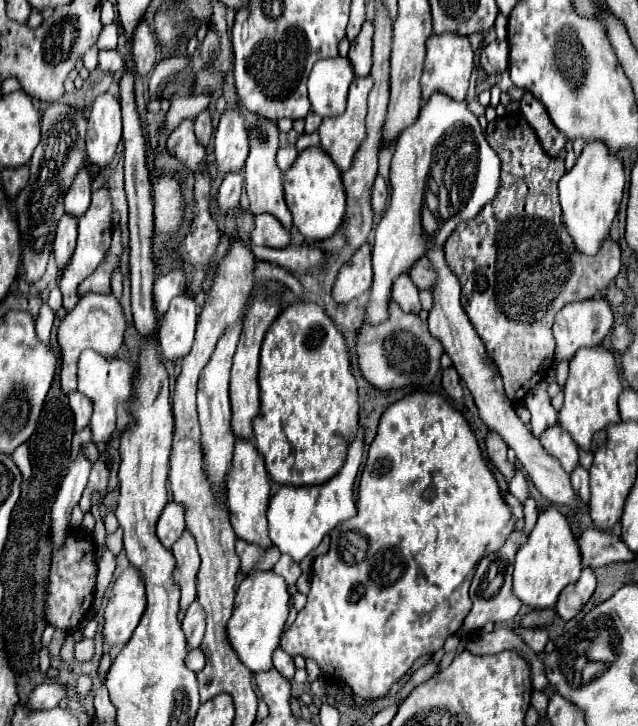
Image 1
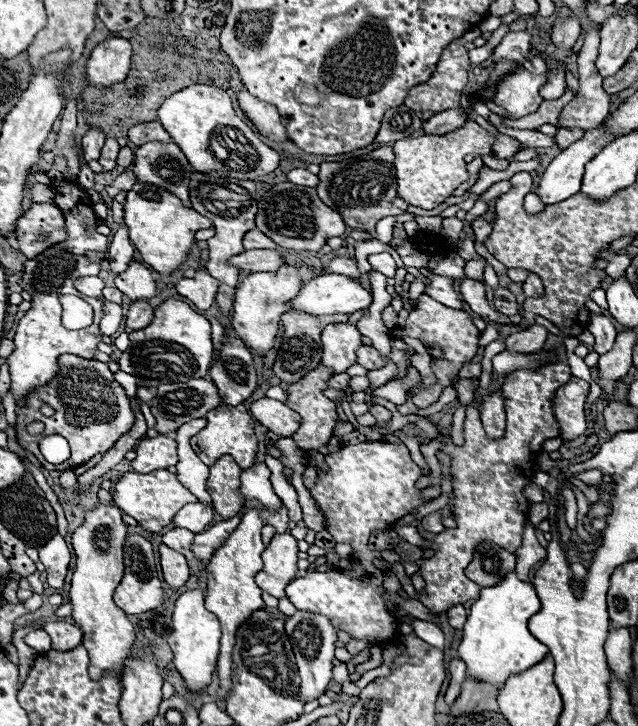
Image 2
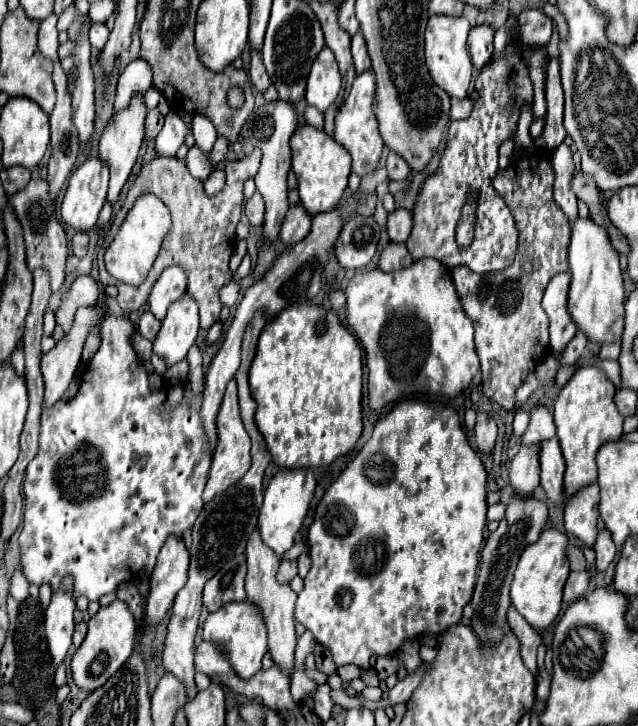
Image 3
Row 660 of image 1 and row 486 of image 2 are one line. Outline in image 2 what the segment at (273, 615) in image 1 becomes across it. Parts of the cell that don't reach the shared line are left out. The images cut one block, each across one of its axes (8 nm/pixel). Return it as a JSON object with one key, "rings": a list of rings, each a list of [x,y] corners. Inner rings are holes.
{"rings":[[[254,464],[252,468],[244,470],[242,476],[242,494],[246,500],[256,498],[258,502],[262,502],[266,508],[280,508],[280,498],[274,494],[272,484],[270,484],[270,470],[266,468],[266,464]]]}

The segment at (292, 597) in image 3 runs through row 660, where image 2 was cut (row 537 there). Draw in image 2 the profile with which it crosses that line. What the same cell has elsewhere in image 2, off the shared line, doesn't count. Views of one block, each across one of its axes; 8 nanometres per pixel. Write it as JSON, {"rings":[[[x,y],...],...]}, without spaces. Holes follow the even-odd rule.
{"rings":[[[286,532],[272,538],[268,548],[262,552],[264,568],[256,576],[256,584],[262,592],[268,592],[274,598],[284,598],[284,588],[296,578],[296,562],[298,562],[298,546],[296,538]]]}

